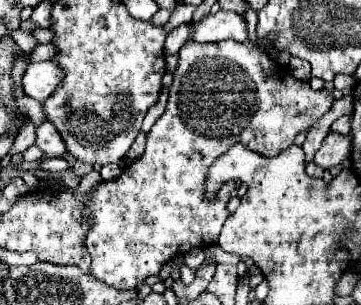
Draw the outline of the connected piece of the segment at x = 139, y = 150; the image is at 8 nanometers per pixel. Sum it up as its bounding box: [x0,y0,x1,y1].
[126,132,146,161]

